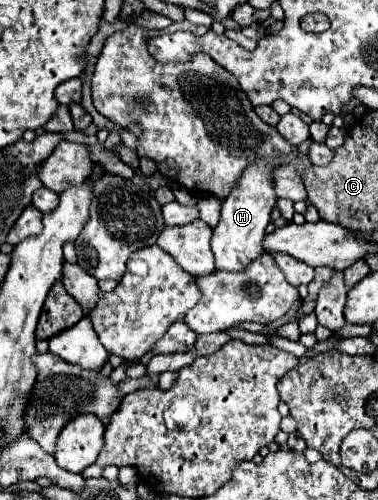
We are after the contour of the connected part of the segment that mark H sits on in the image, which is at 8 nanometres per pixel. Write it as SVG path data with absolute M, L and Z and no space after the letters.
M257 160L255 164L247 166L237 186L223 200L221 218L219 224L213 228L213 238L211 238L211 248L215 254L215 270L239 272L245 270L253 260L257 260L263 254L261 242L265 236L265 228L271 220L269 214L277 202L271 172L273 166L267 166L267 162Z

